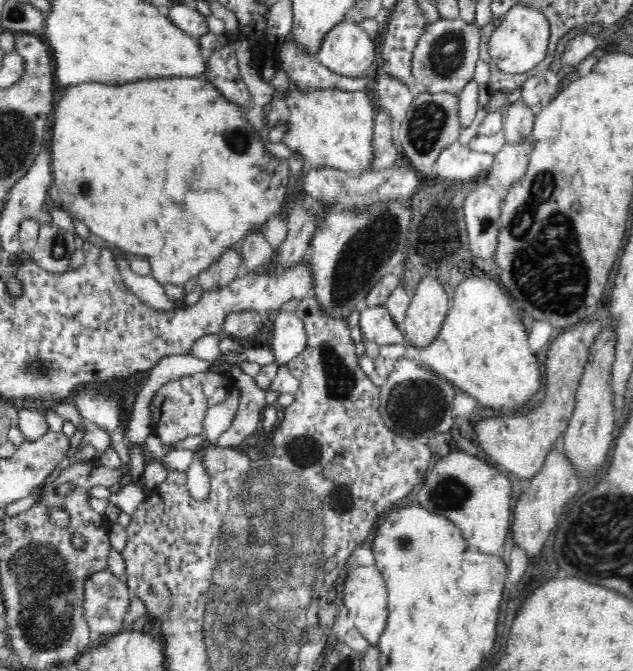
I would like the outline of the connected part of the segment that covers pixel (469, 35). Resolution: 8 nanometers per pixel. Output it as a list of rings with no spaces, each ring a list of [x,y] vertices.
[[[461,17],[427,20],[412,50],[411,75],[415,92],[450,91],[458,94],[474,76],[477,63],[482,60],[480,36],[480,25],[476,22],[467,24]]]

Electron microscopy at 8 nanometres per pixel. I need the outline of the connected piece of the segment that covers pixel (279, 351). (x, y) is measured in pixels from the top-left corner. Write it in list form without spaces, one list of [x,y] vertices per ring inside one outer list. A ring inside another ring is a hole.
[[[279,310],[275,316],[271,319],[272,327],[272,348],[275,359],[281,365],[284,365],[287,360],[290,360],[293,356],[296,356],[305,345],[306,335],[304,331],[304,324],[292,311]]]

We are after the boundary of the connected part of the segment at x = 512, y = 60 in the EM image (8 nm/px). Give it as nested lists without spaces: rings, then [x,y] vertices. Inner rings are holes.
[[[517,5],[504,15],[500,26],[494,29],[489,43],[489,54],[500,71],[508,75],[524,74],[544,60],[549,40],[549,24],[541,15],[541,12],[538,12],[535,8]]]

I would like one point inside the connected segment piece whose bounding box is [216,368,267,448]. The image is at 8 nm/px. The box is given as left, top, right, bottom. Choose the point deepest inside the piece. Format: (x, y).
(252, 404)

